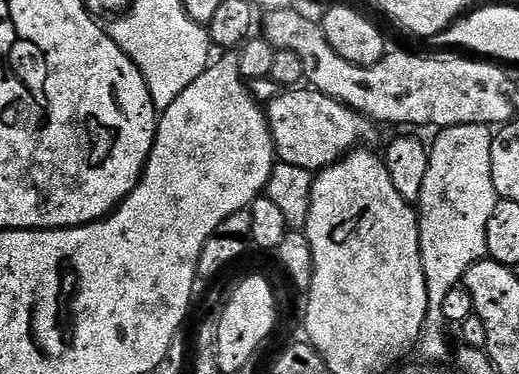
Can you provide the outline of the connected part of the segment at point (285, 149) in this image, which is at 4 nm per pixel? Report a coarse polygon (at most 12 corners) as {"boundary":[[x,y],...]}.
{"boundary":[[320,91],[266,105],[279,162],[319,173],[372,135]]}

